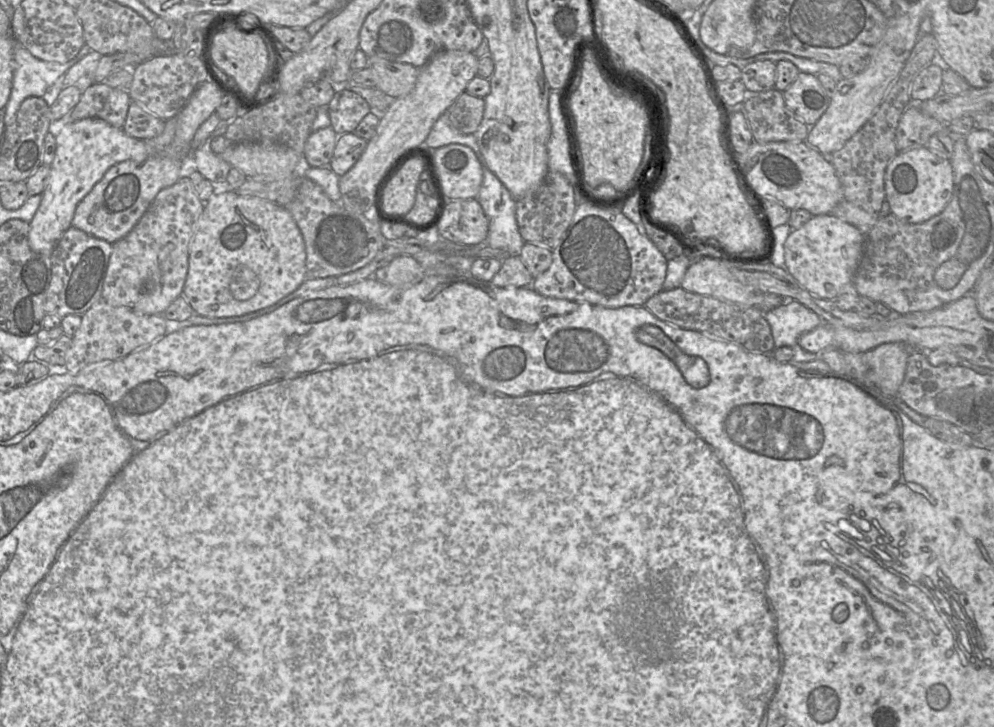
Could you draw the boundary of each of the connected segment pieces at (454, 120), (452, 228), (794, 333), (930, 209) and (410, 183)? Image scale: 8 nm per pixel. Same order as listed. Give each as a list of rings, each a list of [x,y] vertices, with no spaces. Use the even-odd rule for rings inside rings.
[[[464,91],[446,112],[455,131],[474,134],[482,121],[484,110],[484,98],[471,96]]]
[[[477,199],[449,200],[437,233],[457,244],[479,244],[488,234],[488,219]]]
[[[796,300],[785,301],[780,306],[764,312],[774,340],[775,348],[787,346],[793,350],[792,361],[807,362],[820,359],[799,345],[799,338],[822,325],[822,319]]]
[[[926,146],[899,152],[885,174],[886,200],[899,220],[910,224],[924,223],[940,214],[953,194],[953,167],[950,160],[940,158]]]
[[[410,160],[390,182],[384,193],[384,209],[392,217],[405,217],[416,200],[418,182],[422,176],[422,161]]]

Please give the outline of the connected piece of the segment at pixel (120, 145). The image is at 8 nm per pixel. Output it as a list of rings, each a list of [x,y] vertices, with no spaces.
[[[99,118],[67,123],[56,136],[56,151],[50,165],[41,203],[30,222],[28,243],[36,252],[51,255],[65,231],[72,227],[77,205],[102,179],[106,171],[123,161],[144,162],[153,150],[148,144],[126,134]]]

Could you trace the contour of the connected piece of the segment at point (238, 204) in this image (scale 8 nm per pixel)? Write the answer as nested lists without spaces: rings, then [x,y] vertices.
[[[235,191],[213,196],[204,204],[204,210],[195,224],[195,230],[189,243],[189,269],[182,295],[194,310],[194,313],[208,318],[242,316],[275,304],[277,301],[297,290],[307,279],[306,249],[299,227],[292,215],[282,206],[259,197],[242,197]]]

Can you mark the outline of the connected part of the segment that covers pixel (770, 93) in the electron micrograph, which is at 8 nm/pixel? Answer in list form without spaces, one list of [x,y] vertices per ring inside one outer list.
[[[775,88],[759,93],[749,93],[742,105],[736,108],[741,108],[745,113],[755,142],[806,141],[809,126],[786,106],[783,92]]]

